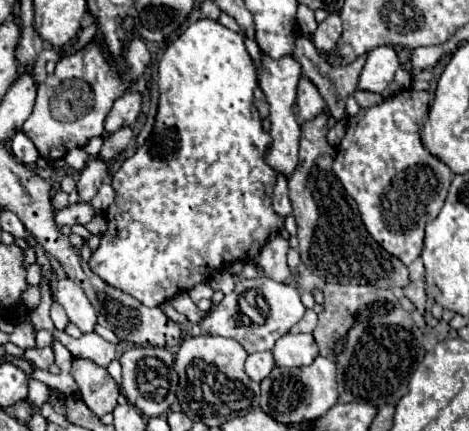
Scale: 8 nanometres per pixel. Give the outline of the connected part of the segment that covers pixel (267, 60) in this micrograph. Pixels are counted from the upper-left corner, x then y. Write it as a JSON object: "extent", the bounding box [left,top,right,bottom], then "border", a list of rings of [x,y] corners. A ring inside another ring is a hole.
{"extent":[259,52,301,176],"border":[[[261,52],[259,58],[259,88],[265,92],[267,102],[271,106],[271,138],[273,144],[265,154],[265,160],[275,168],[277,172],[291,176],[291,172],[297,166],[297,154],[299,154],[299,124],[293,114],[293,104],[295,104],[295,94],[297,94],[297,80],[301,76],[301,64],[291,56],[285,54],[283,58],[275,60],[269,54]]]}

